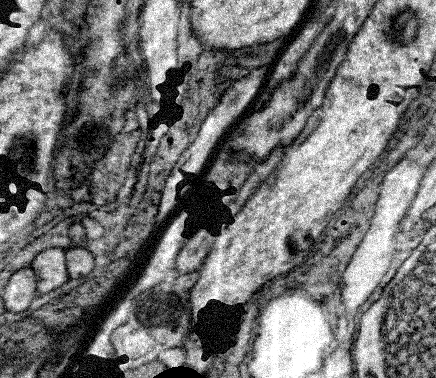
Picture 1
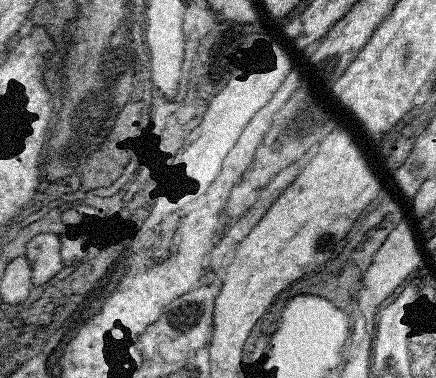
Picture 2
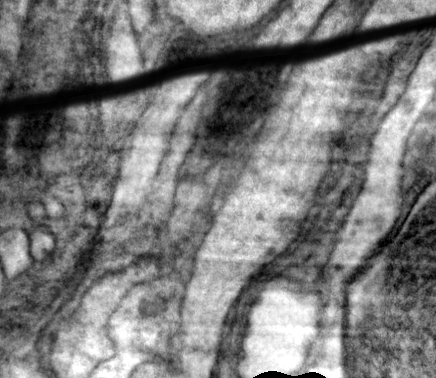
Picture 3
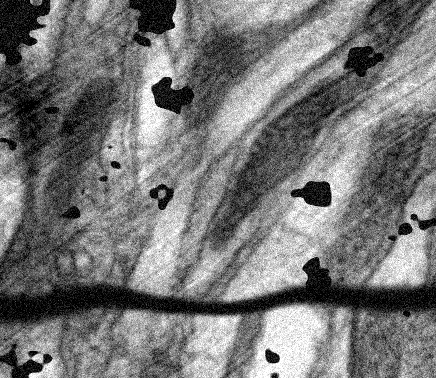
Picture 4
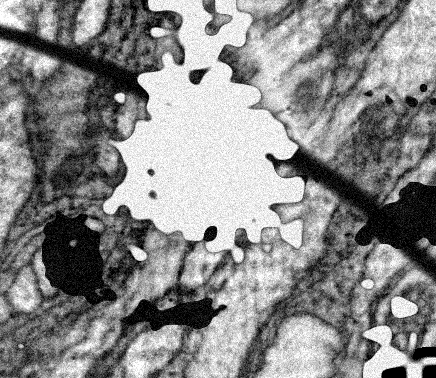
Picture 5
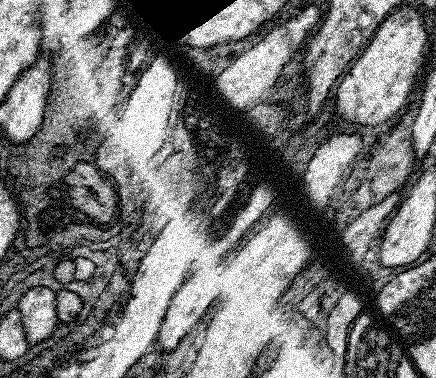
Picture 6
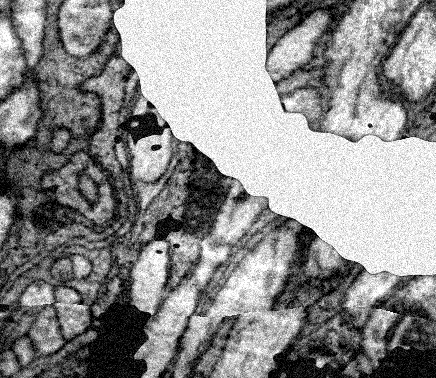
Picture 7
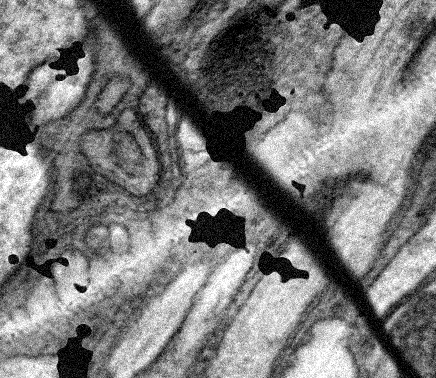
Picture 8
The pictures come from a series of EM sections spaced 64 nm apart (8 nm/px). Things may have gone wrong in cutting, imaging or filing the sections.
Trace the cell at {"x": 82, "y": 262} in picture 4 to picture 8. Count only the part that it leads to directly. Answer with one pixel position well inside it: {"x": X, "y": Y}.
{"x": 119, "y": 237}

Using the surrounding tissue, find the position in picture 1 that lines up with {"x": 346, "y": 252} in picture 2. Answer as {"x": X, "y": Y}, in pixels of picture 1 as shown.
{"x": 321, "y": 253}

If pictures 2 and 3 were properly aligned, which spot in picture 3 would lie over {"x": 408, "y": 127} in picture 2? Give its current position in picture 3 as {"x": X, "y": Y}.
{"x": 398, "y": 67}

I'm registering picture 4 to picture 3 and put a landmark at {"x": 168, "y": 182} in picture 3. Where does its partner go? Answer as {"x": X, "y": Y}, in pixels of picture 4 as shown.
{"x": 197, "y": 237}

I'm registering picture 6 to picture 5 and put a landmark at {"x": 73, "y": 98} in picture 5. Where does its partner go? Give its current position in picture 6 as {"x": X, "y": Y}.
{"x": 53, "y": 142}

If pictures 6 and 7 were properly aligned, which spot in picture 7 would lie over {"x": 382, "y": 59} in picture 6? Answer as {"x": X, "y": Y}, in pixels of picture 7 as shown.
{"x": 418, "y": 41}

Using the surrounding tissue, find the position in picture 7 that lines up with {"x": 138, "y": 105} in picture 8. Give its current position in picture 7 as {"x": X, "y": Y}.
{"x": 88, "y": 147}

